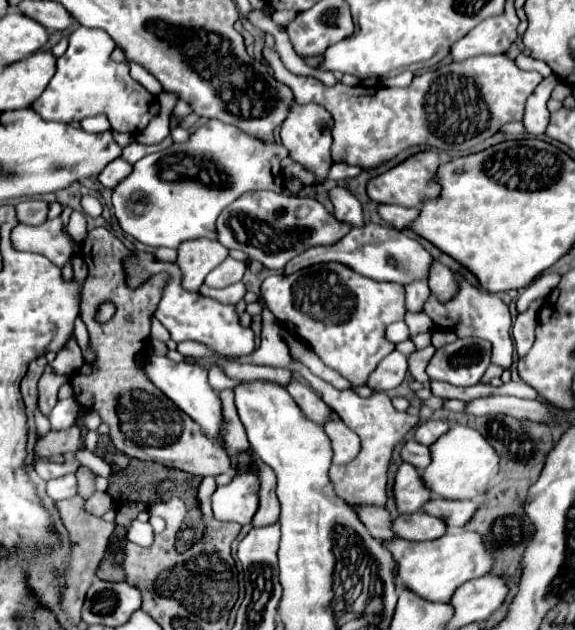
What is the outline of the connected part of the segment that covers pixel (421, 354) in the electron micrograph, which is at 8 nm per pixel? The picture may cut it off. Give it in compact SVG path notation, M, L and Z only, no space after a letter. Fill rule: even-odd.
M426 346L424 350L414 350L414 352L408 356L408 370L412 372L412 376L414 376L418 382L428 382L426 364L428 364L428 360L432 358L434 352L436 352L434 346Z

